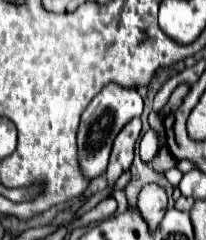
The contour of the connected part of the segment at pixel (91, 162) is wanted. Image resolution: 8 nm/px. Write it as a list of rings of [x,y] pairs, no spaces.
[[[108,84],[90,104],[88,108],[82,112],[82,120],[80,120],[80,128],[78,128],[78,164],[80,164],[80,172],[94,180],[100,174],[106,172],[108,168],[108,158],[110,158],[110,150],[112,150],[112,142],[118,136],[118,132],[136,116],[142,114],[144,102],[142,96],[134,90],[134,88],[122,88],[118,84]]]

